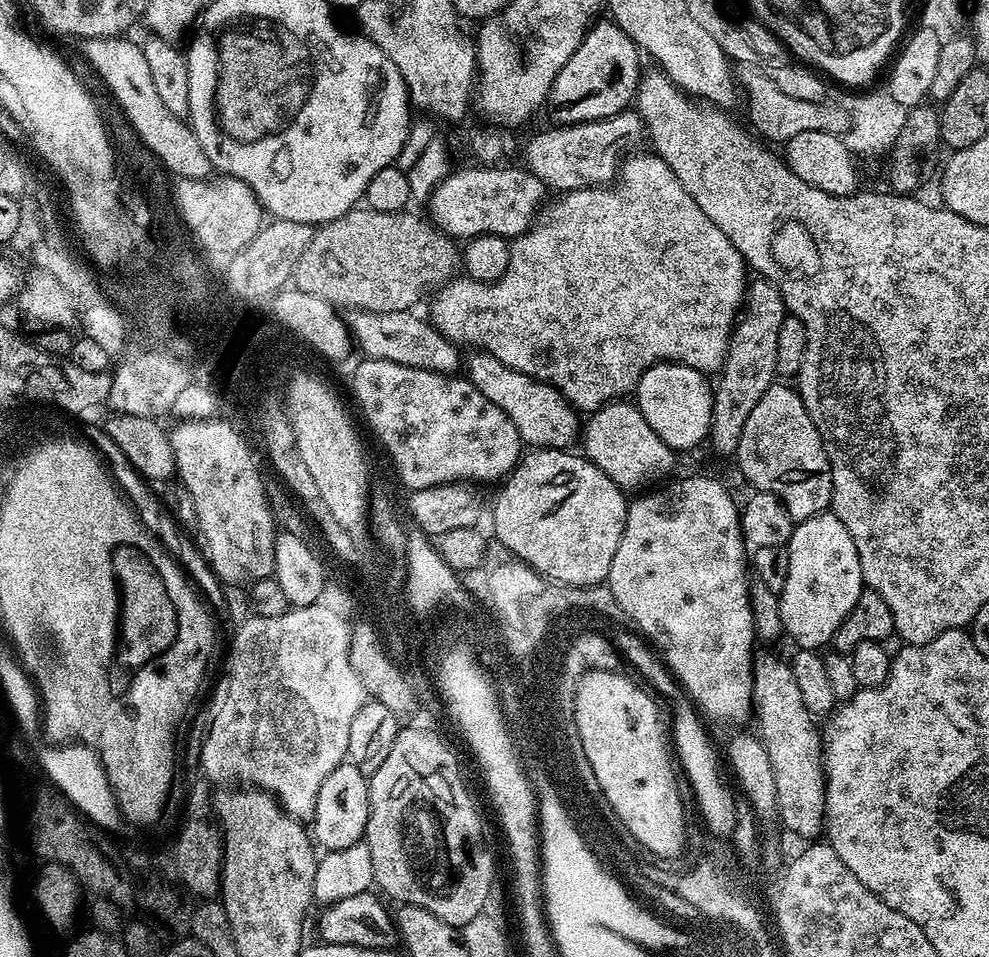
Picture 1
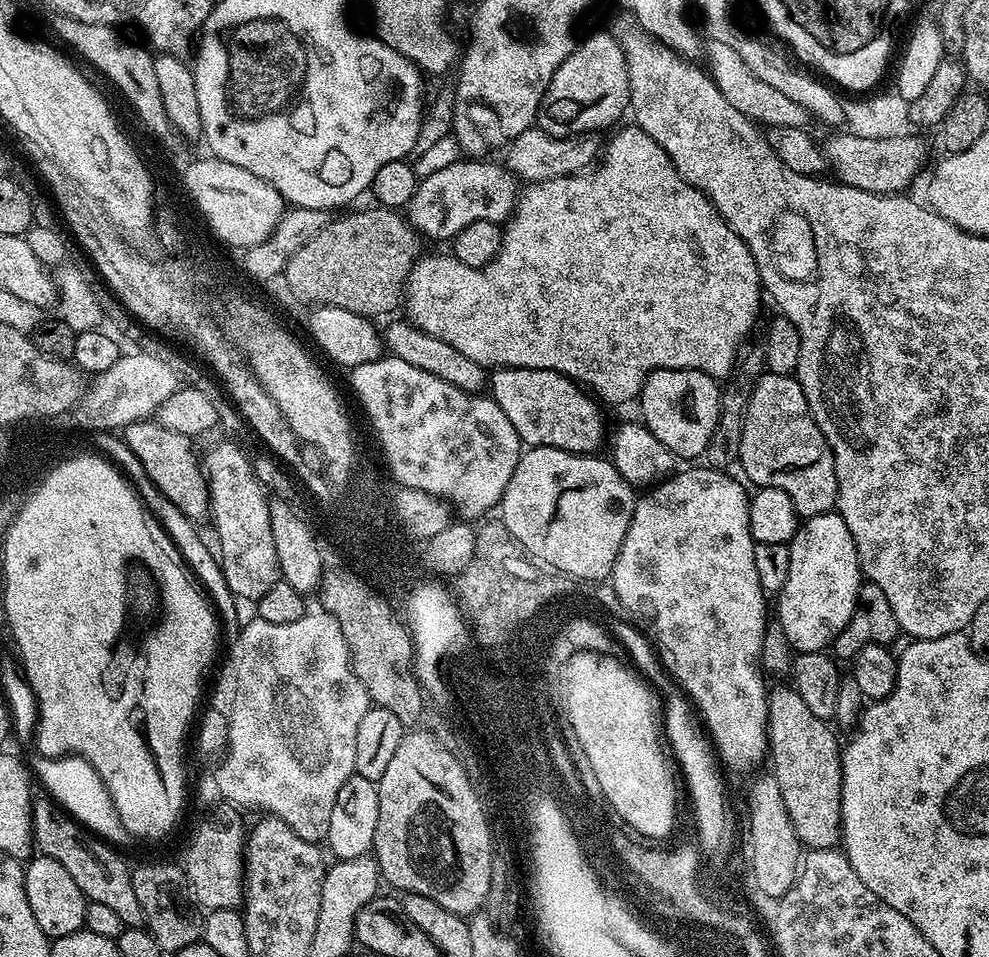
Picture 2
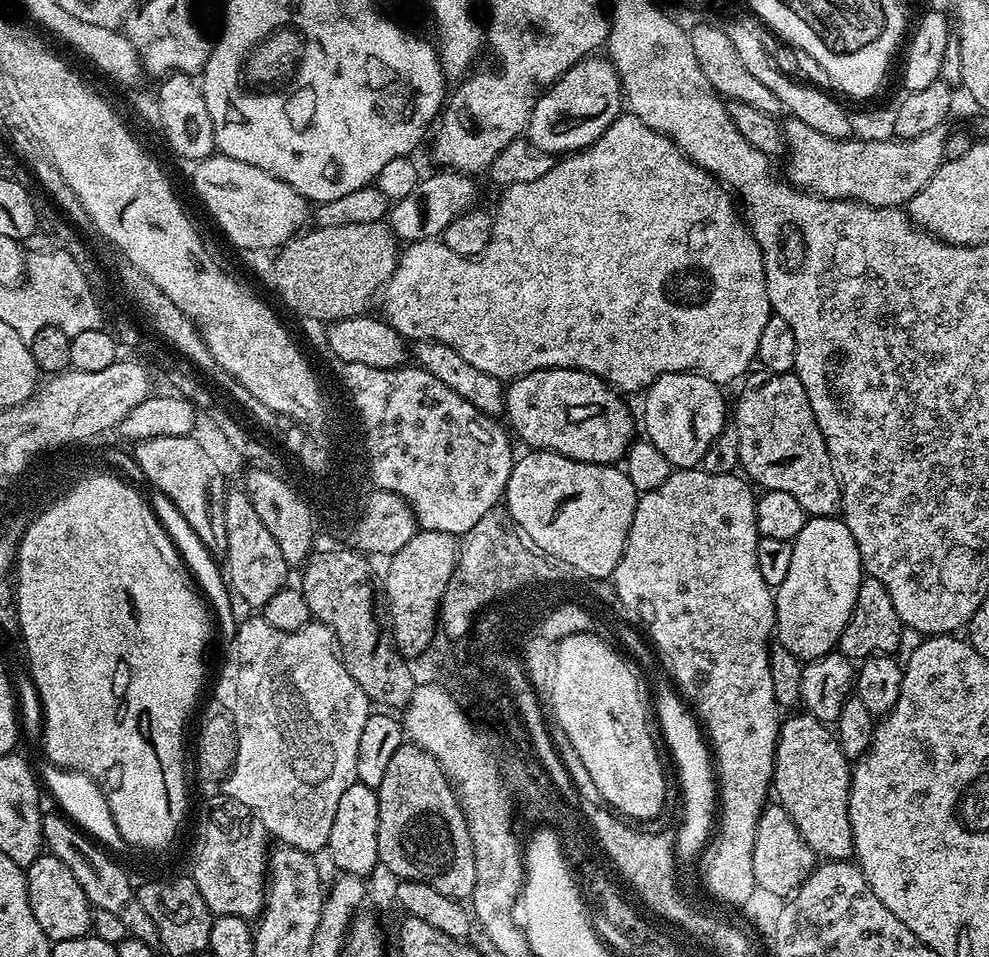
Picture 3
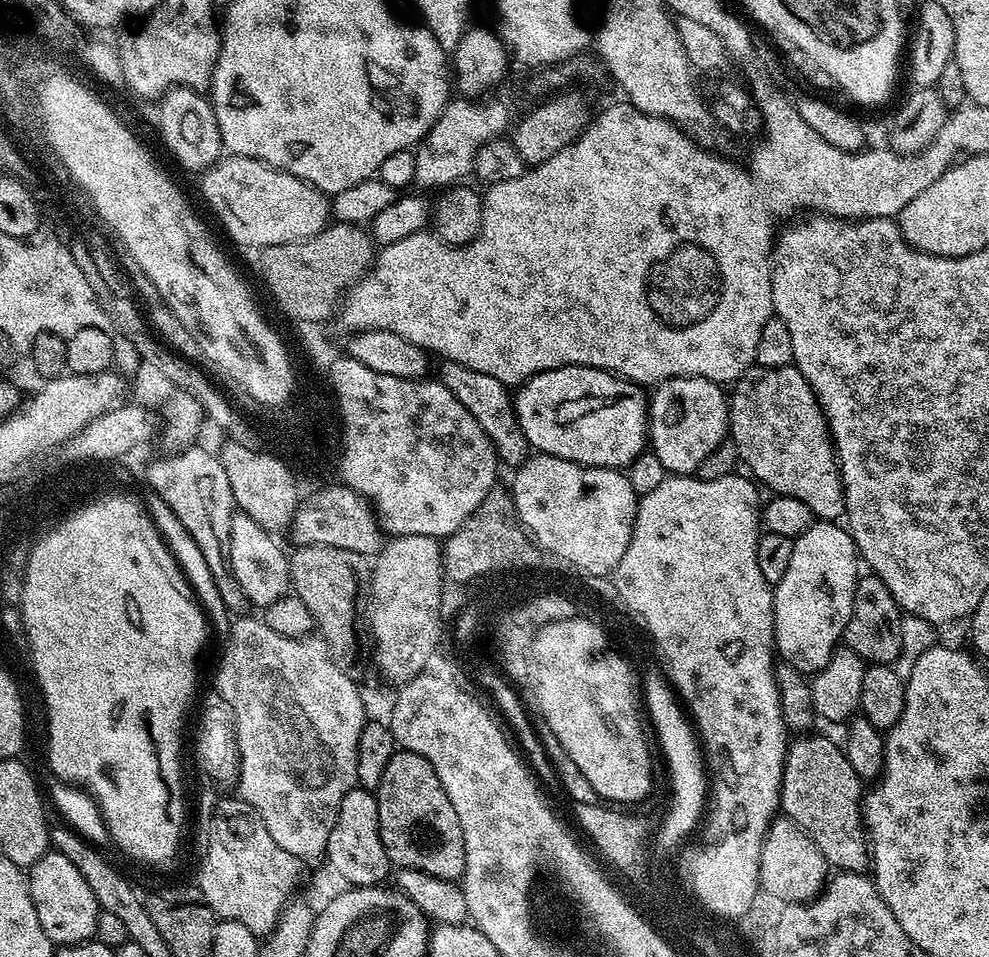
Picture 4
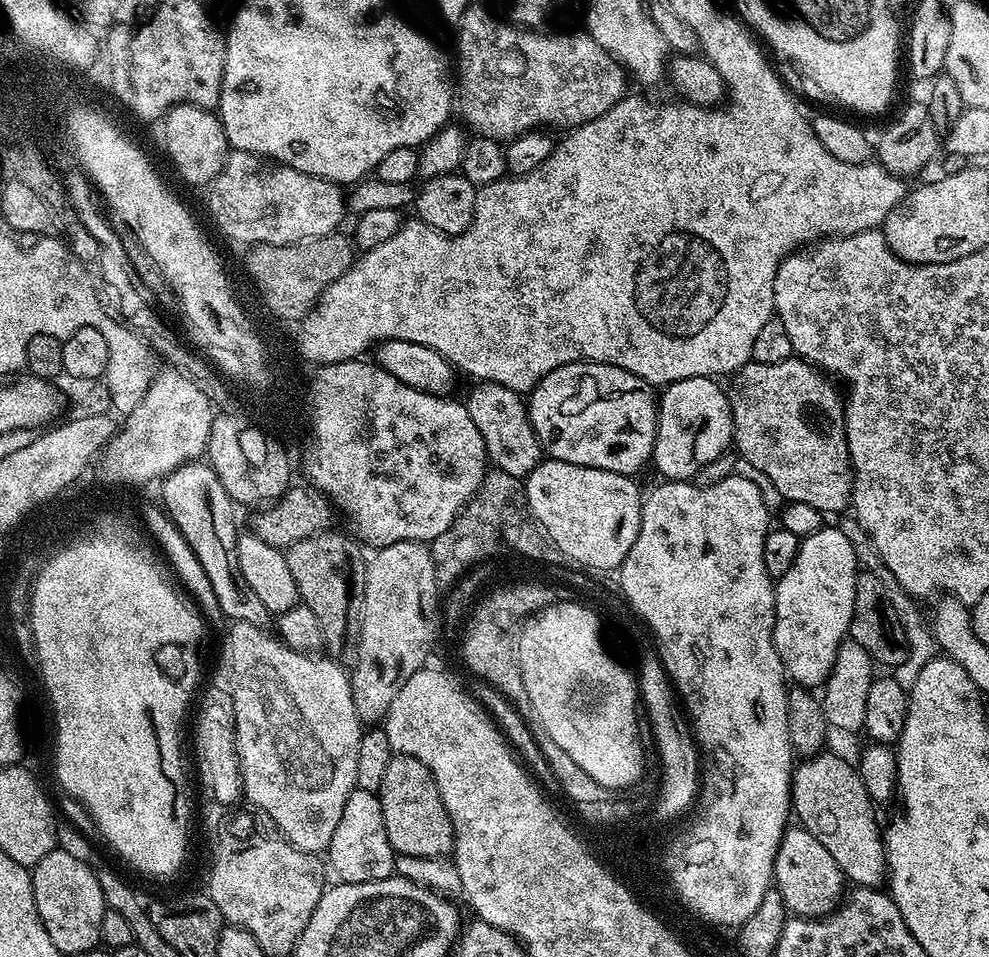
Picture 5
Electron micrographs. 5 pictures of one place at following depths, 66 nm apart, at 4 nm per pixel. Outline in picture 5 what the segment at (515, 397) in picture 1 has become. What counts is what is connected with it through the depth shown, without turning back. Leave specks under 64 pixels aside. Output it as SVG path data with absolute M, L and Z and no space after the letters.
M581 362L578 364L567 364L558 370L554 370L550 374L543 376L532 389L527 397L528 417L534 428L534 434L538 438L541 449L551 459L561 460L562 462L570 462L578 466L586 466L587 468L597 468L598 470L610 470L617 472L623 476L632 476L645 463L651 461L652 448L656 445L656 418L658 415L658 396L654 391L653 385L647 384L641 376L635 376L632 372L622 370L618 366L610 366L609 364L589 364Z

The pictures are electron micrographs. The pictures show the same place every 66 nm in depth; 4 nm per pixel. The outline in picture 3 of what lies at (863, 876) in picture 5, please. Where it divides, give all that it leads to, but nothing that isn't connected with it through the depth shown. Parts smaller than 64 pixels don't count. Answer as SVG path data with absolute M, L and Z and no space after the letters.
M799 714L783 721L776 740L776 765L772 771L775 799L790 814L798 834L824 860L851 861L854 834L850 826L852 768L837 740L837 733L813 716Z

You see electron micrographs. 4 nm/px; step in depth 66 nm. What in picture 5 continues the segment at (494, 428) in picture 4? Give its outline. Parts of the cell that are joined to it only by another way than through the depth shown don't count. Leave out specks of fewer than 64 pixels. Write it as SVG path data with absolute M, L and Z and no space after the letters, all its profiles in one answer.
M476 382L471 386L473 388L469 390L468 397L463 397L462 403L470 418L474 418L474 426L478 426L482 442L486 442L489 461L508 475L526 478L540 464L542 449L528 417L525 397L501 384Z

